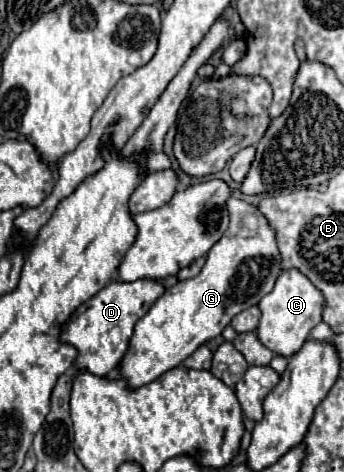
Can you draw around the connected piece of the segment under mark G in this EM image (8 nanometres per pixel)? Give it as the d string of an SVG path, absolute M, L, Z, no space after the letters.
M235 197L227 201L227 209L231 215L231 223L223 233L223 237L209 249L207 261L199 271L199 275L187 281L177 281L155 301L155 305L147 311L147 315L137 321L129 351L121 361L121 377L129 381L131 389L151 383L165 371L181 365L183 359L187 359L199 345L221 335L221 331L231 323L231 319L243 309L257 305L273 289L277 277L281 275L283 269L281 269L279 249L275 245L275 229L267 225L267 217L263 217L263 213L259 213L257 207Z

